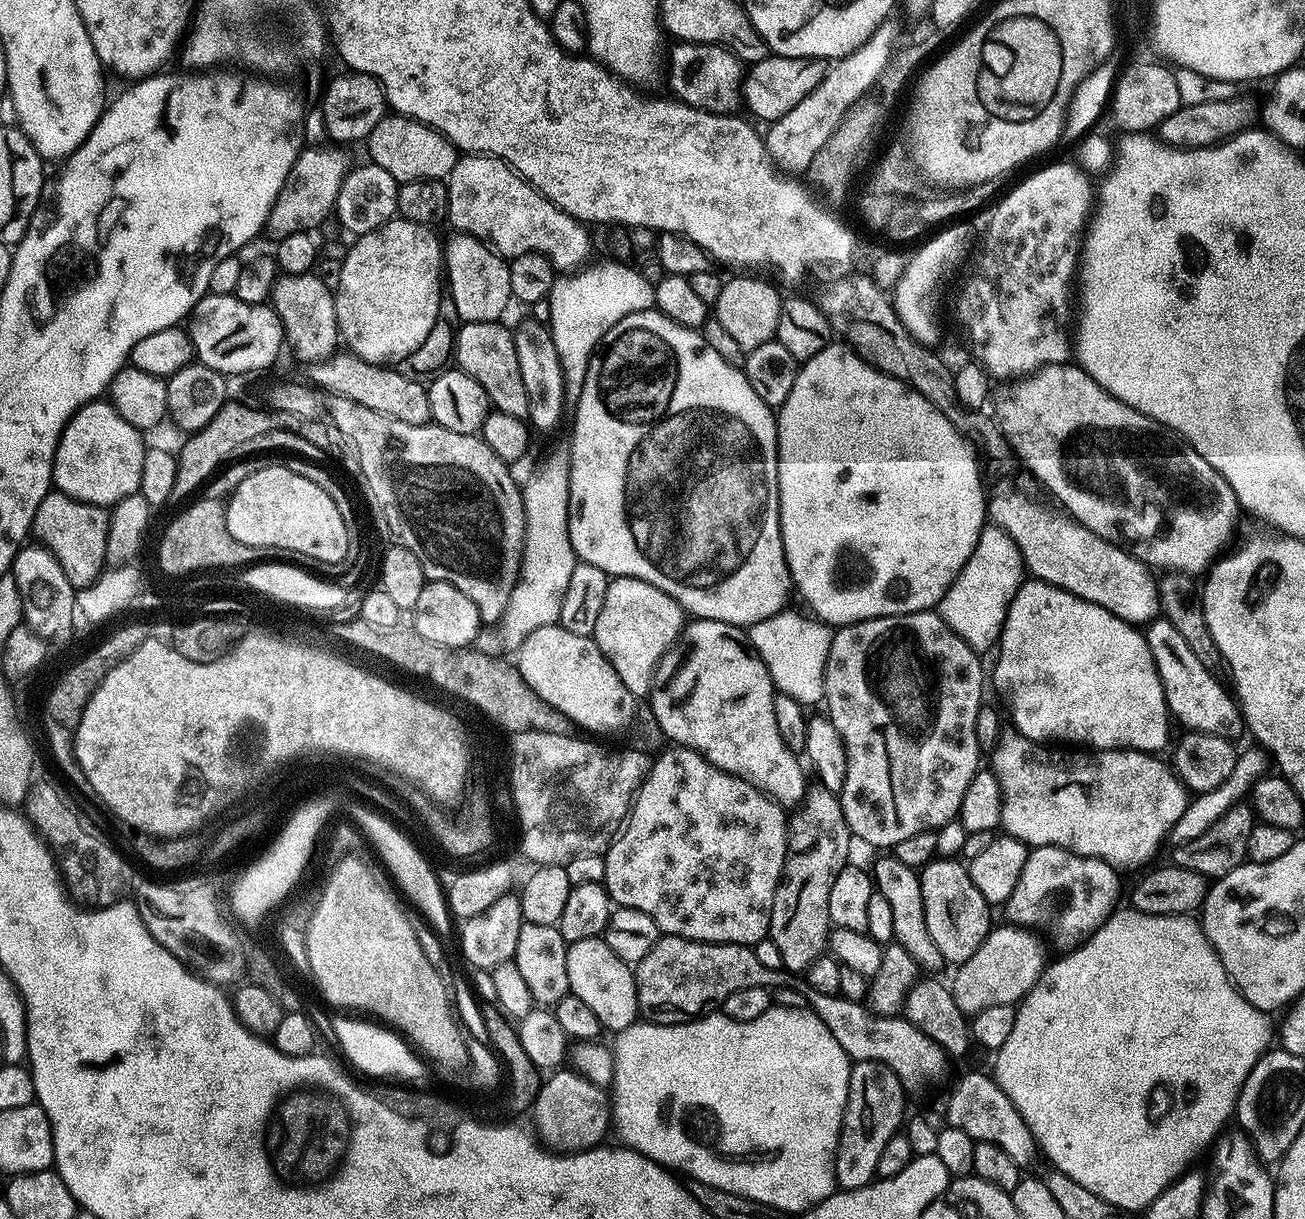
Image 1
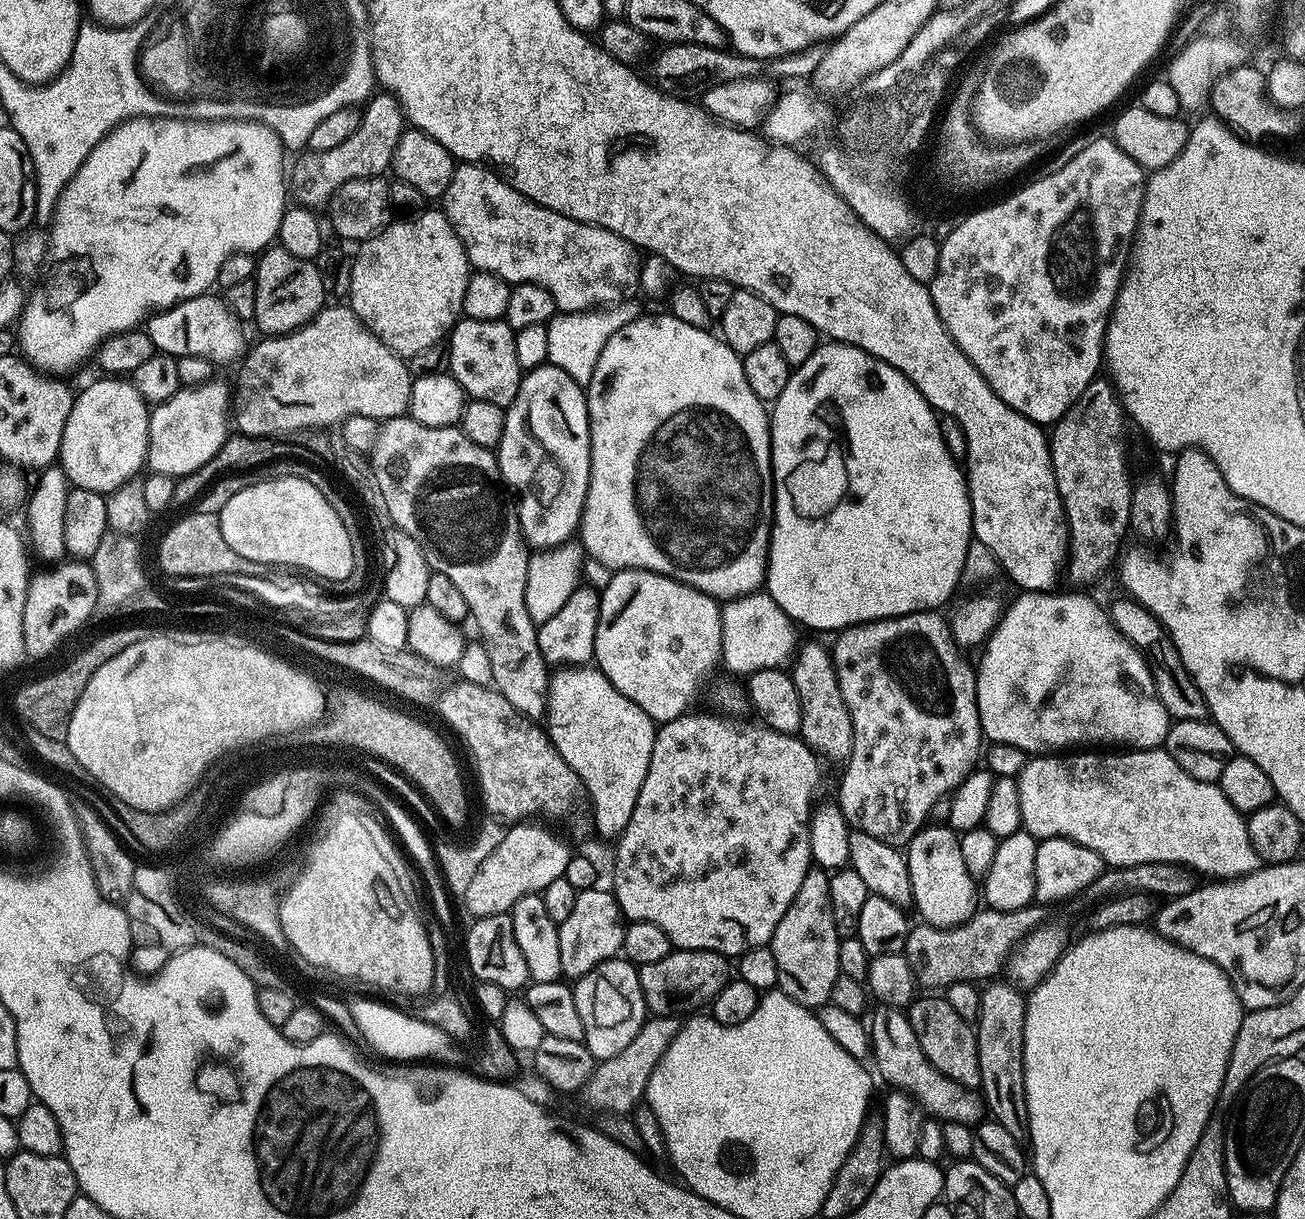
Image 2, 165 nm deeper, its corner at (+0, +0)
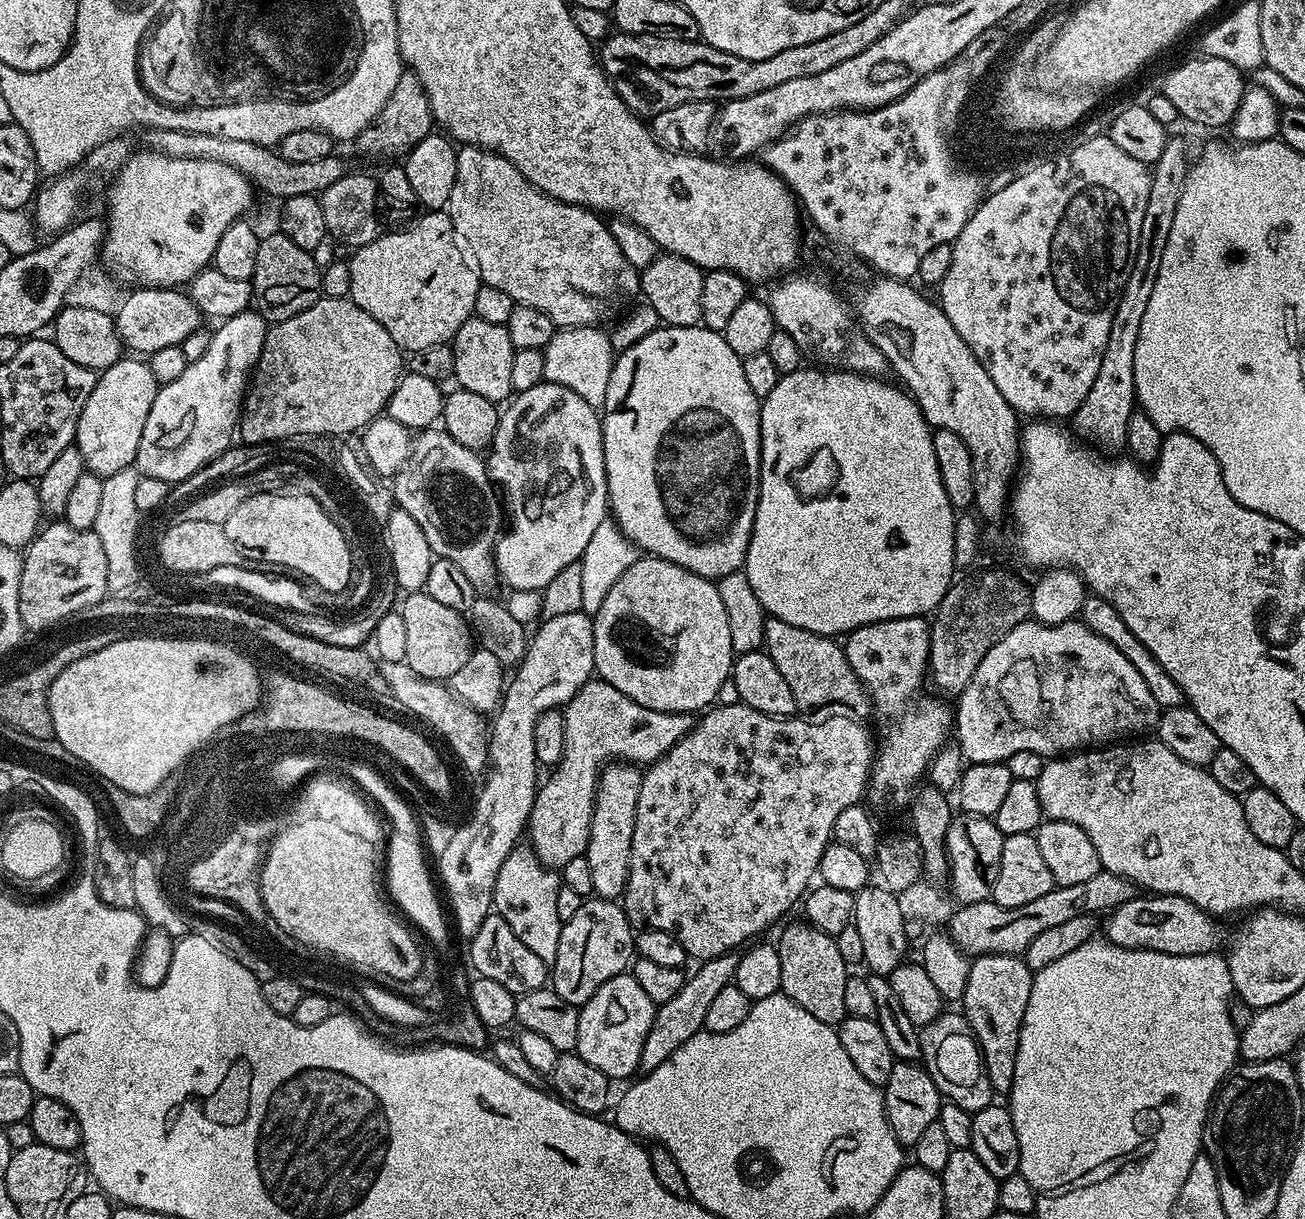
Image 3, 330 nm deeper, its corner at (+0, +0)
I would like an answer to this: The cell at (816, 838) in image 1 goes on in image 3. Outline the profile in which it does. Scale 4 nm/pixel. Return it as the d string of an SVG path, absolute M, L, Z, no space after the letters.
M807 922L792 924L778 939L780 957L782 958L782 982L780 983L783 995L789 996L802 1010L814 1014L818 1022L826 1022L833 1026L839 1025L846 1015L845 991L846 982L850 975L849 965L845 964L842 954L838 954L838 946L833 937L827 936L822 930L813 928Z

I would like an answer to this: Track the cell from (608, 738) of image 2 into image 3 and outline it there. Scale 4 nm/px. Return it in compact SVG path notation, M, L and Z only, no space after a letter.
M612 762L601 771L600 783L596 786L596 805L592 811L586 855L590 862L592 891L602 900L616 900L626 892L641 775L641 769L635 764Z

